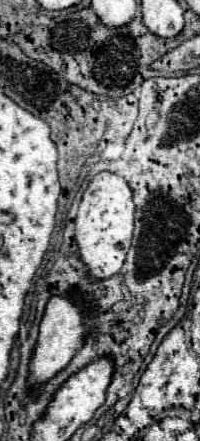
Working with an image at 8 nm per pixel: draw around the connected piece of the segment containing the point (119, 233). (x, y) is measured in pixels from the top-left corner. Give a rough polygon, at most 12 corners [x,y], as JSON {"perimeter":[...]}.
{"perimeter":[[97,173],[75,219],[91,277],[121,271],[135,229],[133,189]]}

